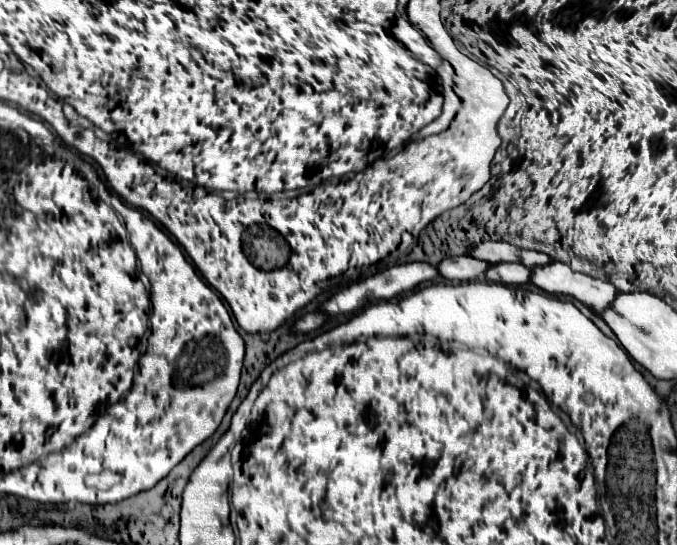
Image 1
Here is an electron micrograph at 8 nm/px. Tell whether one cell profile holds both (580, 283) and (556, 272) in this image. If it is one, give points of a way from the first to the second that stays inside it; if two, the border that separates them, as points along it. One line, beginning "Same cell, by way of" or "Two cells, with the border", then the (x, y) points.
Same cell, by way of (568, 279)

